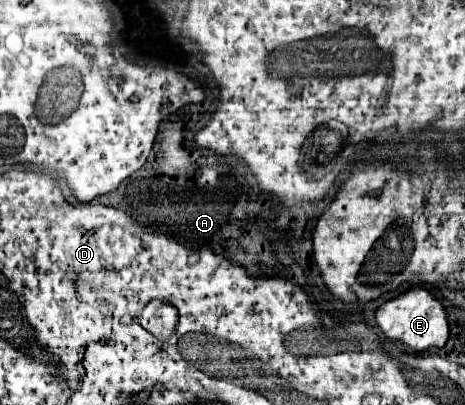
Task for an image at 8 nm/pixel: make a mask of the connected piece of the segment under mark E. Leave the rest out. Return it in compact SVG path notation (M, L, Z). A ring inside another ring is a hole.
M412 288L402 296L382 304L376 312L376 324L392 342L402 342L406 348L424 352L428 348L442 348L448 340L448 322L442 304L424 288Z

